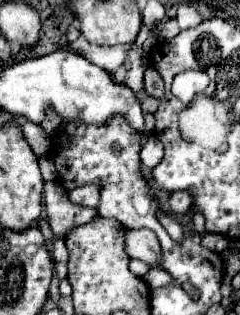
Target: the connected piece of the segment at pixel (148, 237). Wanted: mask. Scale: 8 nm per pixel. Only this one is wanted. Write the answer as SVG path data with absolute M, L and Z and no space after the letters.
M127 230L125 250L131 258L143 260L149 268L159 268L161 246L151 230Z

